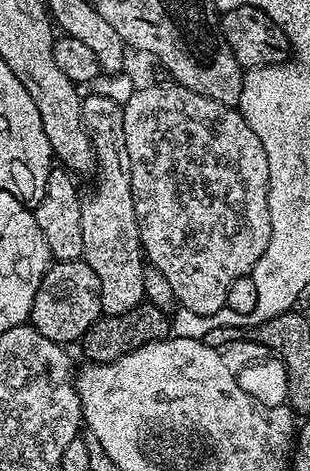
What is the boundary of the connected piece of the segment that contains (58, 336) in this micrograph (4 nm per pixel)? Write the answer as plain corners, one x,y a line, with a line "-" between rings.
62,259
54,262
43,277
35,293
35,305
29,314
29,323
51,341
62,345
76,344
85,336
87,329
100,319
101,290
95,269
81,259

